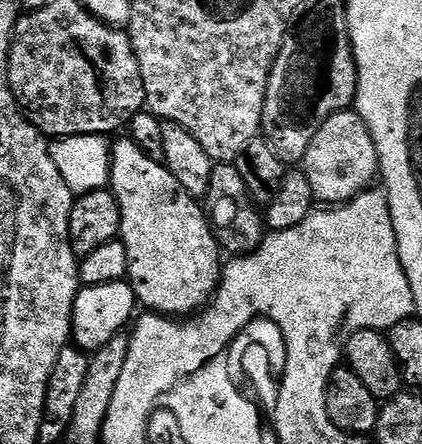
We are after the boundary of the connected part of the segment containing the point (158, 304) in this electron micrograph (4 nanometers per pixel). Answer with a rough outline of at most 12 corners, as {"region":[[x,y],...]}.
{"region":[[131,137],[110,190],[141,308],[191,317],[220,286],[205,208]]}

